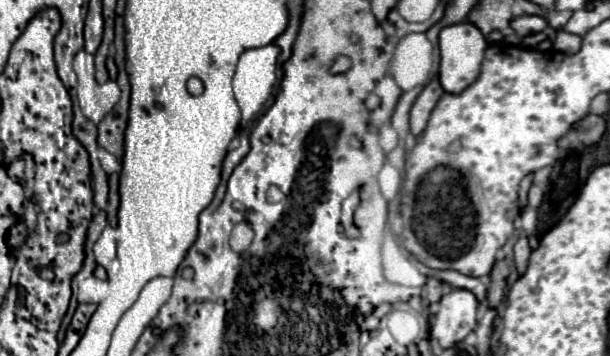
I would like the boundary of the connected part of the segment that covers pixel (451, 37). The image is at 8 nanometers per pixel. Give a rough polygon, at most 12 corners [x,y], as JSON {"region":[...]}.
{"region":[[470,22],[440,32],[444,92],[480,76],[486,42]]}

